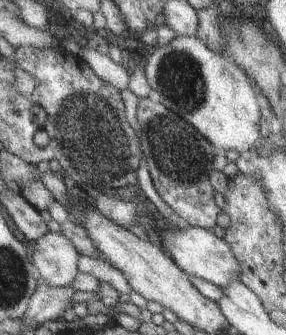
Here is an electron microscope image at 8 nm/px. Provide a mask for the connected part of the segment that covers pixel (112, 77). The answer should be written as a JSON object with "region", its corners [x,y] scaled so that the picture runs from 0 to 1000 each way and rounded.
{"region":[[[304,140],[280,143],[273,167],[301,185],[336,227],[364,245],[378,245],[378,254],[413,272],[448,266],[451,221],[423,191],[402,191],[374,164],[357,164],[339,149]]]}

